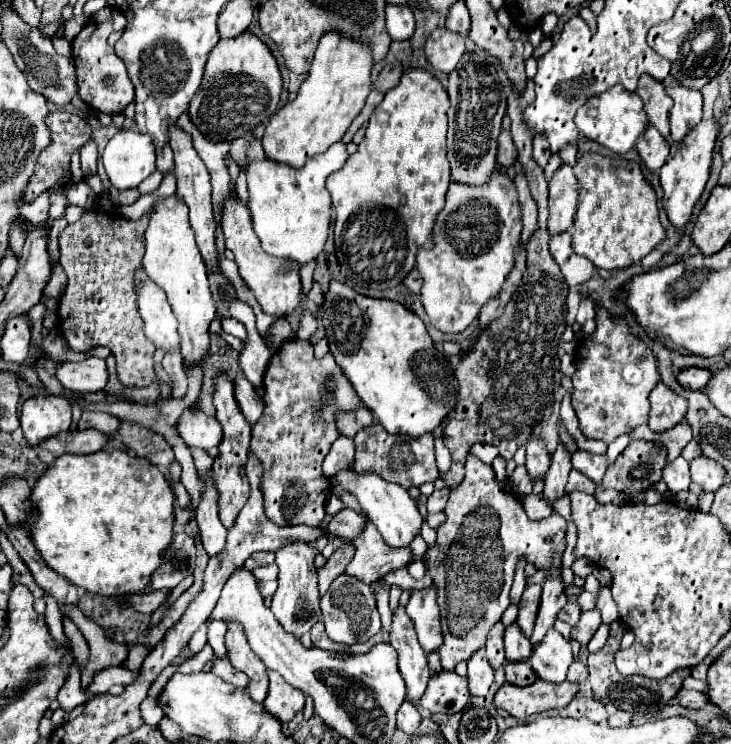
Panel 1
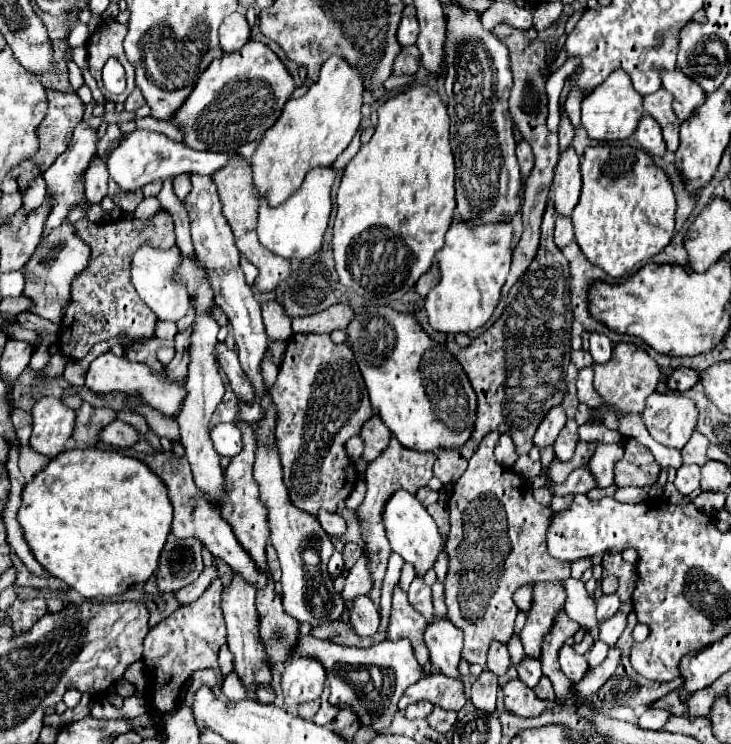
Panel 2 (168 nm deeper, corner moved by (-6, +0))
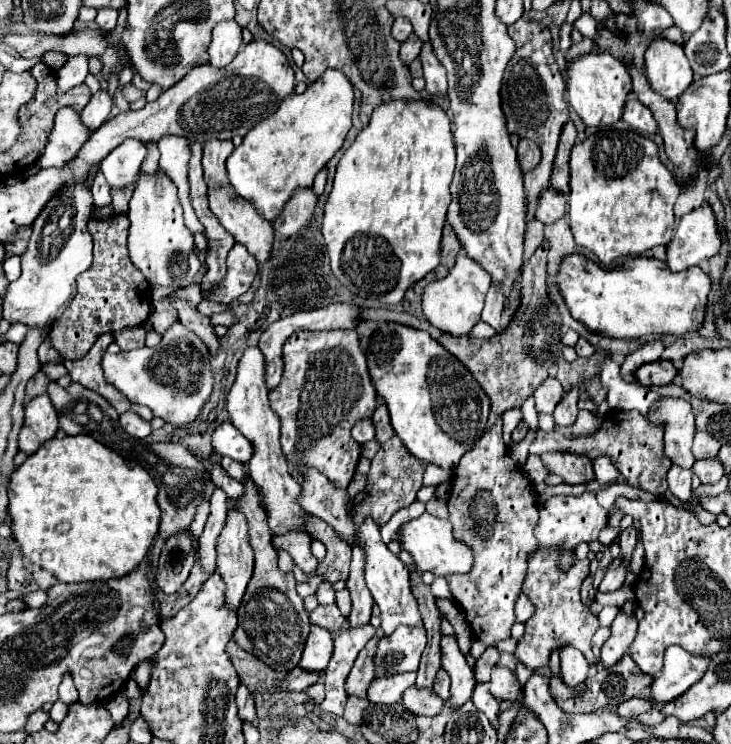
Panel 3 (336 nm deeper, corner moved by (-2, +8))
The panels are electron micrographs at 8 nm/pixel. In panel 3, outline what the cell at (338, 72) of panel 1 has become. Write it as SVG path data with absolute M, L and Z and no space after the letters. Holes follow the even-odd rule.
M325 69L325 73L317 81L313 81L305 93L287 95L281 101L279 109L269 119L257 123L243 137L243 143L235 147L235 151L227 159L227 173L235 191L243 199L247 199L263 219L273 221L273 217L277 217L277 213L281 211L281 205L291 197L293 189L311 187L319 169L341 149L345 135L351 129L353 101L355 101L353 85L339 69Z

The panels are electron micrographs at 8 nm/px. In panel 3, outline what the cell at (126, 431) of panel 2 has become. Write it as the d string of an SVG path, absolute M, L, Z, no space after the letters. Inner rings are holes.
M133 411L123 413L123 415L119 417L119 423L121 423L121 427L123 427L131 437L135 437L135 439L145 439L145 437L151 433L149 423L143 421L143 419L141 419L137 413L133 413Z

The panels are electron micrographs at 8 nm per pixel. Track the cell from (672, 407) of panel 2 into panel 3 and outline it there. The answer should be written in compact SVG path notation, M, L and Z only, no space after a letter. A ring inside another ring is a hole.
M659 397L647 415L649 423L665 427L665 455L681 465L693 467L695 457L691 455L691 443L695 435L695 419L691 405L685 399Z

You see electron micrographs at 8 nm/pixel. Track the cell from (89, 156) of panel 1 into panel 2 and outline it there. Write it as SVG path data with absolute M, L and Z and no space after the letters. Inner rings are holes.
M93 157L87 173L85 173L85 195L91 203L101 203L103 197L107 197L107 183L109 183L109 173L107 165Z

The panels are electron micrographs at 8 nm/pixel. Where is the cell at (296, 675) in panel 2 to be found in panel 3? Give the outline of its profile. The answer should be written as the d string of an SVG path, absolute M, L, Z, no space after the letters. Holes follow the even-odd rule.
M311 625L299 667L309 673L321 673L321 671L325 671L325 665L329 663L331 653L333 653L331 633L327 629Z

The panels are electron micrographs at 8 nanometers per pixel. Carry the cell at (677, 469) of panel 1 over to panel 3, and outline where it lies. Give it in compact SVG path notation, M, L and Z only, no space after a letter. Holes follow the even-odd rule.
M671 465L671 469L667 471L669 491L683 501L691 499L691 477L693 477L691 469L681 469L679 465Z

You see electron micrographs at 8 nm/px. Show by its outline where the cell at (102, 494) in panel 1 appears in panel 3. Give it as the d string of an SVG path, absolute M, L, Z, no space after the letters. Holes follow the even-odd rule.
M89 435L53 437L39 451L15 469L9 481L9 517L13 519L13 537L25 557L35 565L51 571L59 581L107 581L123 577L139 567L159 531L161 507L157 503L157 485L151 475L133 465L133 461L117 455Z

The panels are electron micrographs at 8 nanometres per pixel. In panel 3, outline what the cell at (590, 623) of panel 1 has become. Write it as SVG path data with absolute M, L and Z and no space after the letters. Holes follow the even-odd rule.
M617 567L617 569L613 569L613 571L609 571L605 577L603 577L603 581L601 581L601 585L597 587L601 593L613 593L613 591L617 591L619 587L623 587L623 581L625 581L625 573L627 573L627 567Z

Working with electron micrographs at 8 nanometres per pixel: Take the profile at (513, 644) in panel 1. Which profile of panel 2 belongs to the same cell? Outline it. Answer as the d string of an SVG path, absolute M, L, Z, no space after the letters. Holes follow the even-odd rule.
M525 657L521 665L517 665L517 673L519 673L519 679L527 685L527 687L535 687L539 677L543 675L541 671L541 663L539 661L533 661L531 657Z

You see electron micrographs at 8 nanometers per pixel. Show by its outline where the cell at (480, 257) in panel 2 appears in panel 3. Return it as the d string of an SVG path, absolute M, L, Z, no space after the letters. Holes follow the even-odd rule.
M461 251L457 253L455 265L449 271L449 275L425 287L423 313L433 327L453 335L467 335L471 327L481 319L481 311L489 287L491 287L491 275L481 265L477 265L477 261L473 261L465 251Z

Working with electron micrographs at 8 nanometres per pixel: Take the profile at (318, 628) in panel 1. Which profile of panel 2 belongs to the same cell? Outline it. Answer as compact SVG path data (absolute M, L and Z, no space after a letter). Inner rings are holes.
M327 621L323 625L317 625L311 629L311 635L317 639L325 639L325 641L335 641L341 645L357 645L357 647L369 647L375 643L385 641L385 631L383 633L375 633L371 637L359 637L355 635L345 621Z

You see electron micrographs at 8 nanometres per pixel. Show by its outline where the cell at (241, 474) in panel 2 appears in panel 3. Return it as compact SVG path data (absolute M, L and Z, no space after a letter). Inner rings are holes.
M245 477L241 483L245 487L243 495L239 499L229 499L229 505L247 517L249 543L255 553L255 569L237 611L239 625L233 633L233 639L243 651L259 657L265 665L287 673L289 669L295 669L297 661L301 659L309 633L309 613L305 613L303 609L303 597L295 591L293 573L283 575L277 571L277 553L271 547L269 529L265 529L265 513L259 503L255 483L251 481L251 477Z

